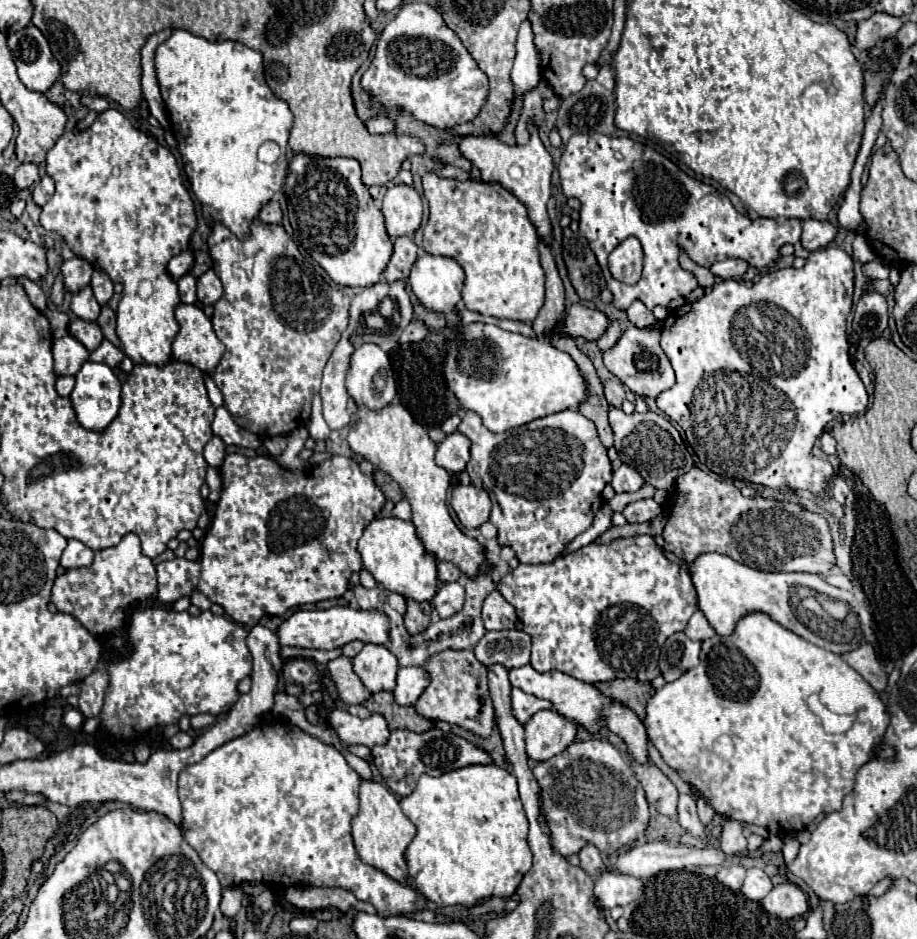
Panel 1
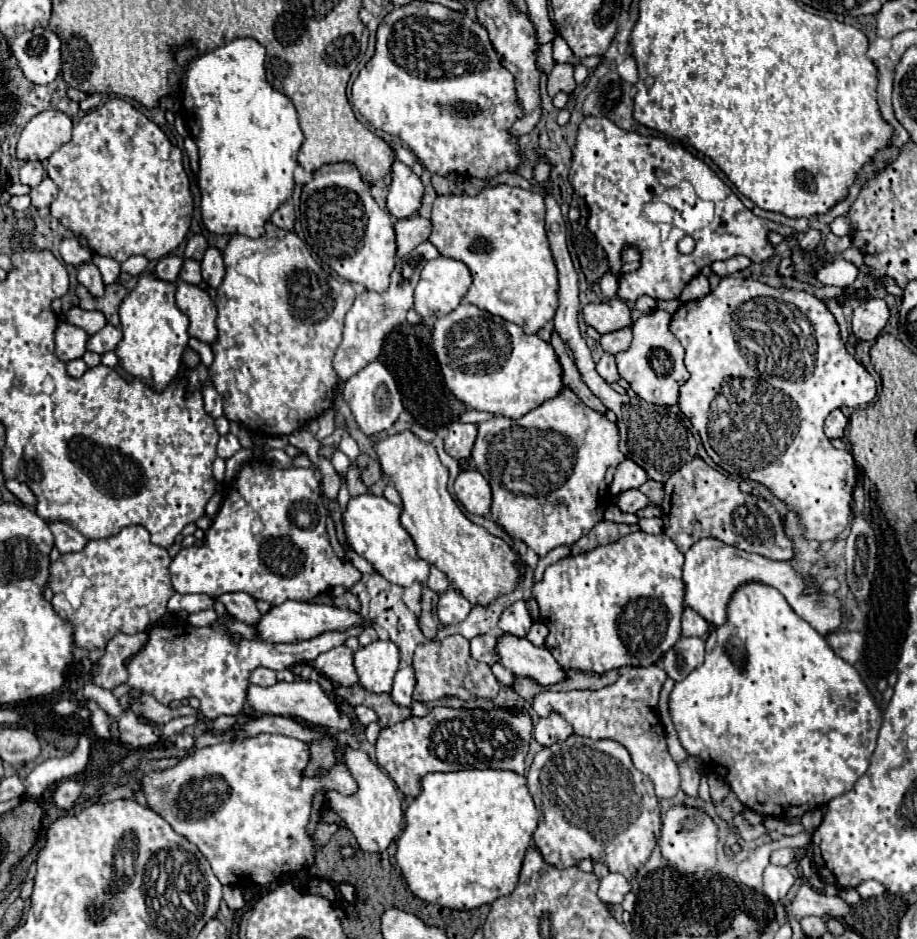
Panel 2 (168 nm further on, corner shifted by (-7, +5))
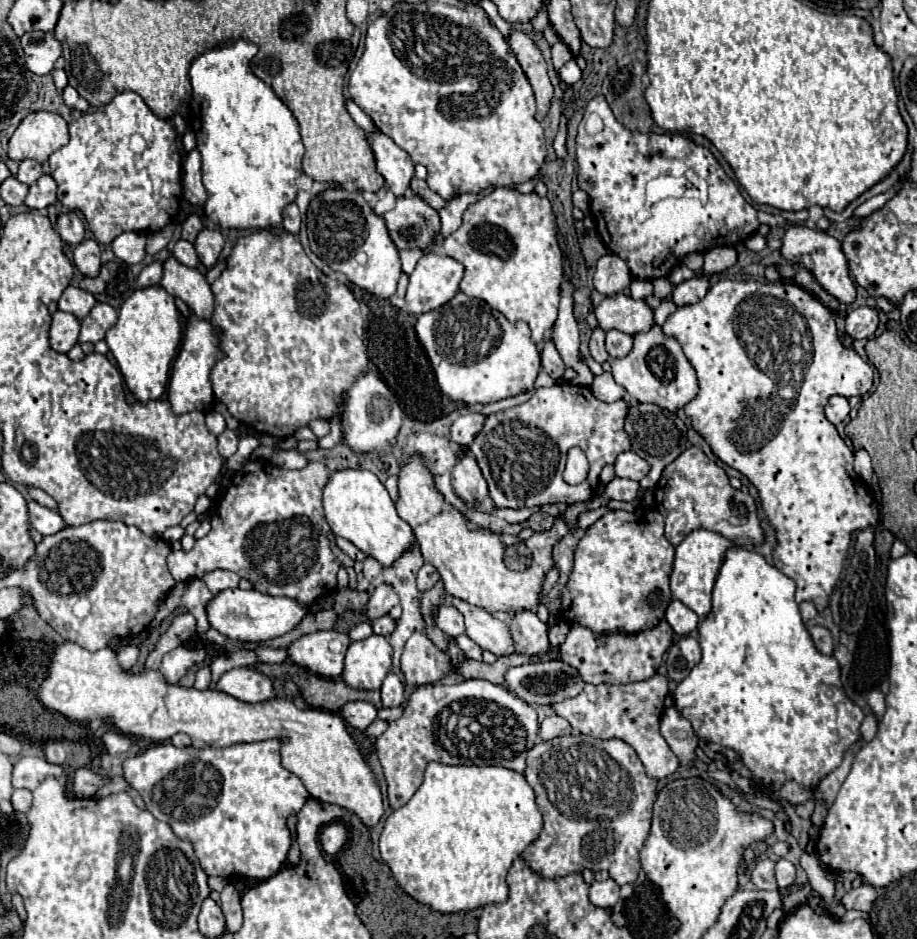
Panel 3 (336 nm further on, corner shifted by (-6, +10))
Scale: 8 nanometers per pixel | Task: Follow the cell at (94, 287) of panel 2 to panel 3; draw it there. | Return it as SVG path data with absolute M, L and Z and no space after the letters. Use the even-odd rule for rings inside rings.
M84 240L74 248L74 264L82 276L98 276L100 272L100 248L96 240Z

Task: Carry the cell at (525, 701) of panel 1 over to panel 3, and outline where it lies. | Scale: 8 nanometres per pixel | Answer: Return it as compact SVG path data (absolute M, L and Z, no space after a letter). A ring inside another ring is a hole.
M654 674L640 682L630 684L586 684L582 692L574 698L564 698L562 702L550 704L552 710L566 718L574 730L588 734L592 738L620 738L630 744L638 758L642 760L646 774L650 778L662 780L678 770L678 758L668 748L660 734L660 716L664 712L664 698L668 694L668 678L664 674Z

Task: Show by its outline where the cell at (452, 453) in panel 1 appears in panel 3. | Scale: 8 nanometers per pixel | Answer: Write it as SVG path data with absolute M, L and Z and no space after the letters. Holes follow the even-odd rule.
M466 414L454 420L450 426L450 442L456 442L460 446L470 446L476 434L482 430L484 416L482 414Z

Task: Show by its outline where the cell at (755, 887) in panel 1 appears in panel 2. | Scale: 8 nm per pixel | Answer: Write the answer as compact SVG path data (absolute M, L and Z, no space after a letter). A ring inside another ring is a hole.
M769 865L763 873L763 893L775 903L779 901L789 887L795 883L795 877L789 873L787 867L777 867L777 865Z

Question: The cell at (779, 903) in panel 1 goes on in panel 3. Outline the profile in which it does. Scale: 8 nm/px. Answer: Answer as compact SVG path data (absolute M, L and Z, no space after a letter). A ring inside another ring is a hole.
M860 886L852 888L842 896L842 904L846 910L862 910L868 912L872 908L872 902L878 898L878 890L874 886Z

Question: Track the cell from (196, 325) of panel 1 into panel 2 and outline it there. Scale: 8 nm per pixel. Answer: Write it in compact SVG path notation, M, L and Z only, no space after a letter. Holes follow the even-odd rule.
M177 281L175 301L177 307L189 317L189 335L199 341L213 343L217 339L217 309L213 299L197 285L187 285L185 281Z

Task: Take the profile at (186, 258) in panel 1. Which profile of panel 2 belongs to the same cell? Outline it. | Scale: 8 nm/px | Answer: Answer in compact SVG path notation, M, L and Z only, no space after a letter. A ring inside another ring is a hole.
M167 255L163 257L157 265L155 265L155 271L153 275L161 281L169 281L169 283L175 283L177 277L179 277L179 269L183 265L183 259L177 257L177 255Z

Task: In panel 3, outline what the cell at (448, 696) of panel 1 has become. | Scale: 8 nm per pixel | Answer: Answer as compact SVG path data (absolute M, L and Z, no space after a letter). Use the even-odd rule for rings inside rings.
M414 632L404 646L402 674L408 686L428 686L444 676L454 674L454 668L468 660L454 638L448 638L448 650L438 650L424 632Z

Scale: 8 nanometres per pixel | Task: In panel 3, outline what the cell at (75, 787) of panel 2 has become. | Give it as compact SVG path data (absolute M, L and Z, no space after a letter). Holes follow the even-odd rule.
M80 768L74 772L74 778L72 778L72 790L76 794L76 798L90 798L96 794L98 788L102 788L108 780L100 778L98 774L86 770L86 768Z

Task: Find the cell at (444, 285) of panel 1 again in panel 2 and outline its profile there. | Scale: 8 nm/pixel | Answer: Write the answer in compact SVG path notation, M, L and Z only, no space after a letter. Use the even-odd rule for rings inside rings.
M437 257L437 259L429 261L421 271L421 279L419 279L419 283L415 287L415 295L413 295L413 299L415 299L413 309L423 317L425 323L429 323L431 319L451 313L465 297L469 285L471 285L471 273L469 273L467 265L463 265L461 261L449 259L449 257Z

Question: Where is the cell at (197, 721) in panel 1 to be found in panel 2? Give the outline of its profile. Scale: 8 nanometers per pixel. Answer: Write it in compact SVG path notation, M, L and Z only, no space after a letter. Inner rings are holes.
M198 715L178 717L171 720L169 723L161 726L162 740L166 740L174 734L180 733L186 726L191 726L197 723L200 719Z

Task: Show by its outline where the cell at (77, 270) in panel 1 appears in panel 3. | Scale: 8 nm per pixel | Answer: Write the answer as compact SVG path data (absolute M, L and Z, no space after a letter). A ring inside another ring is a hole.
M66 212L62 216L58 216L58 222L56 222L56 228L58 228L58 234L60 238L70 244L70 246L78 246L82 240L84 240L84 224L82 220L78 218L76 212Z

